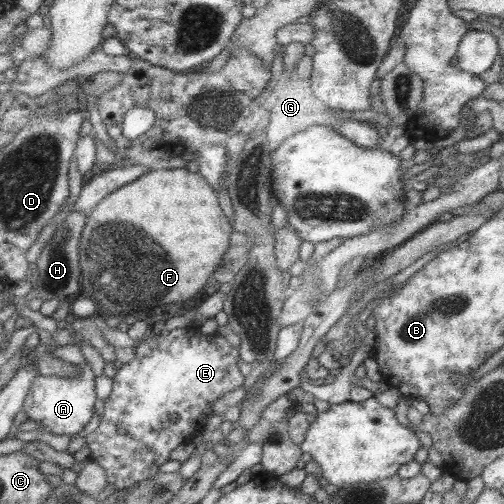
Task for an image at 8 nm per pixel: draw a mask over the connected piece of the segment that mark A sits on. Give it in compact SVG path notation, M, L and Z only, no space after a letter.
M77 345L57 346L56 349L48 349L48 351L53 358L59 358L63 362L77 366L80 374L72 379L47 378L39 374L34 376L21 405L21 410L27 415L27 420L39 424L39 432L51 432L57 434L57 436L66 434L75 437L83 426L89 422L91 414L94 413L93 404L95 404L96 397L93 391L95 386L93 379L95 376L93 376L87 361L83 359Z

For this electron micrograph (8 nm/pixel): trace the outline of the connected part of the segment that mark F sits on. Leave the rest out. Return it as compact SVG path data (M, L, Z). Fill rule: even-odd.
M156 167L151 171L143 173L138 176L134 182L124 184L119 189L115 190L105 196L97 203L87 215L84 228L79 242L79 268L80 268L80 290L77 296L87 296L93 301L93 304L97 307L99 315L120 315L125 316L127 312L135 310L135 308L152 308L159 306L160 304L176 303L191 298L194 294L201 291L201 288L205 286L209 272L213 272L217 268L217 264L221 262L221 256L225 254L227 248L229 248L229 238L231 236L232 228L228 222L228 219L223 215L219 202L217 202L217 193L215 190L206 183L206 180L195 172L190 172L185 167L181 168L162 168ZM141 224L143 224L143 258L147 258L147 264L143 262L141 266Z

